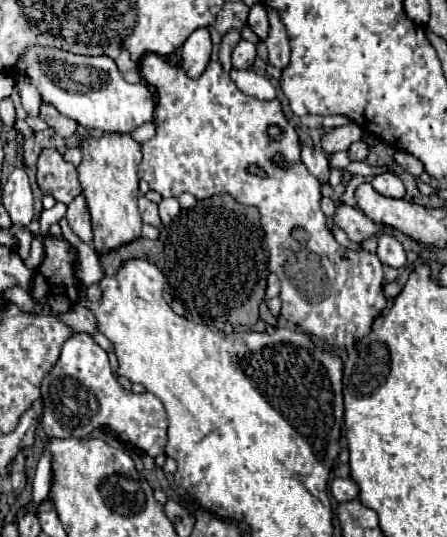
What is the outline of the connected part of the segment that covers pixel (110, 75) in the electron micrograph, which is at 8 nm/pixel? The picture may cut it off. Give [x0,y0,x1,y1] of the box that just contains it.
[16,46,154,132]

